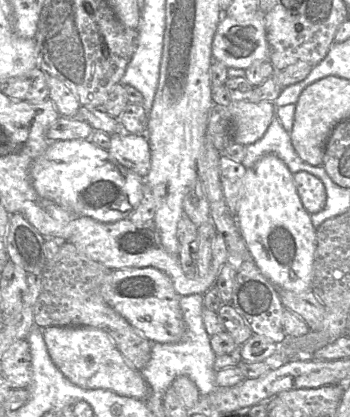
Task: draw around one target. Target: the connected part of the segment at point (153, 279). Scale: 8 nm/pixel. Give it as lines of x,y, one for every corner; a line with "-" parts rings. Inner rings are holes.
154,267
110,270
101,285
105,302
141,331
153,343
176,343
183,339
186,326
180,309
180,297
171,279

